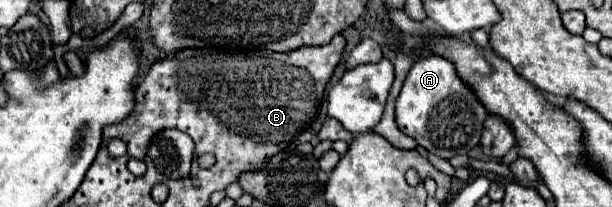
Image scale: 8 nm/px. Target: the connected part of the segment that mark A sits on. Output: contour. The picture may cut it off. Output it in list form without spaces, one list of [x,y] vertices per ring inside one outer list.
[[[439,55],[421,57],[413,63],[395,103],[397,127],[405,135],[413,137],[429,153],[445,161],[455,155],[465,155],[475,145],[479,145],[485,115],[487,111],[477,101],[475,93],[471,93],[459,75],[455,75],[453,63]]]

